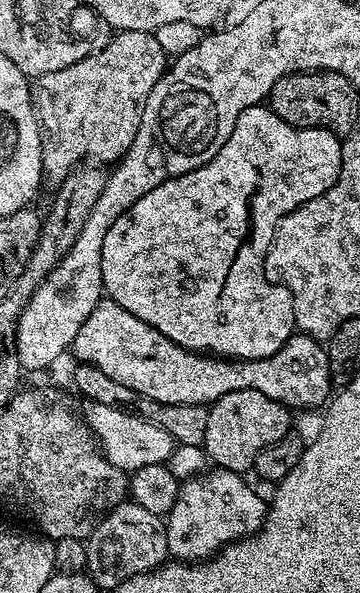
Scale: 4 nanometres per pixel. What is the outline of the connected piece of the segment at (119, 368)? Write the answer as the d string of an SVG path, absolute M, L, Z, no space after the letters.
M103 299L84 319L72 346L79 362L95 365L108 379L116 379L124 387L156 403L192 403L211 406L228 391L255 389L268 399L276 399L291 411L310 409L313 405L327 404L331 396L330 360L326 345L315 337L295 335L287 339L276 355L255 361L223 359L202 351L186 349L172 343L156 327L136 319L116 302Z

